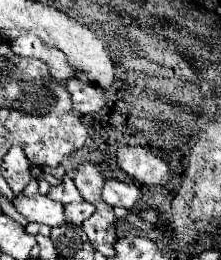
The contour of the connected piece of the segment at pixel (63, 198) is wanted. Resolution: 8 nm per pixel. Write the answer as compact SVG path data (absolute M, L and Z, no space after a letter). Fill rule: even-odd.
M69 176L63 178L63 184L61 186L51 186L51 192L49 192L49 198L55 200L55 202L61 202L61 204L69 204L69 202L81 202L81 194L77 192L77 186L73 184L73 180Z

